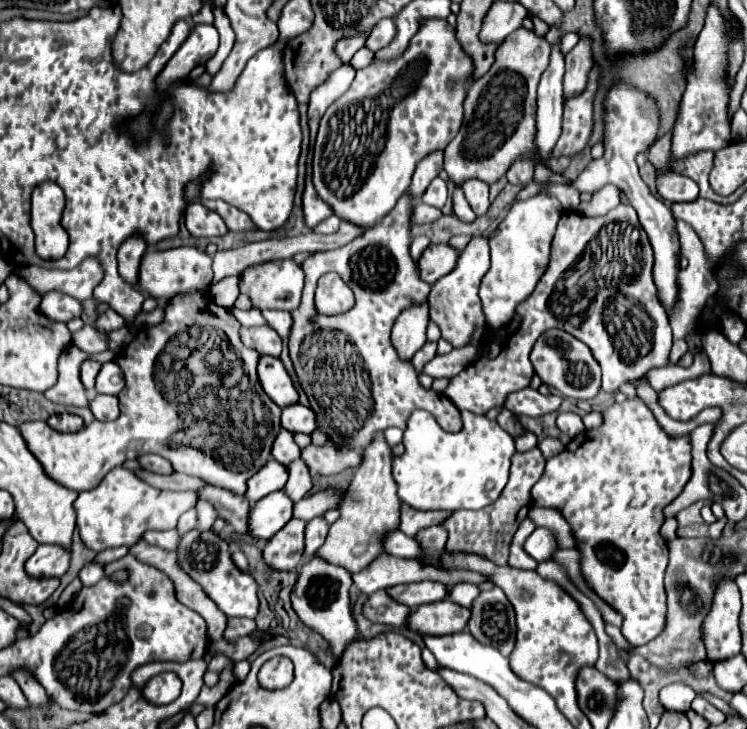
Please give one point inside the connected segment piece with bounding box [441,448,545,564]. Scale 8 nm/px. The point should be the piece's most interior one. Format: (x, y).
(488, 531)

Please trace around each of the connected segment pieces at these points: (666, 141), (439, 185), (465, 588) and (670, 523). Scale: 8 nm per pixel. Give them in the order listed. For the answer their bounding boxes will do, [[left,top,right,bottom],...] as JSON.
[[649,134,671,168],[421,178,447,208],[449,584,479,608],[661,518,677,540]]

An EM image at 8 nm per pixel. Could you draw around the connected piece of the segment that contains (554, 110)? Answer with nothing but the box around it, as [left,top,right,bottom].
[537,36,565,158]

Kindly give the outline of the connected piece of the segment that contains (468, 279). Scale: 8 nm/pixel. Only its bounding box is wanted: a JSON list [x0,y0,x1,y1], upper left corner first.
[429,236,489,348]

